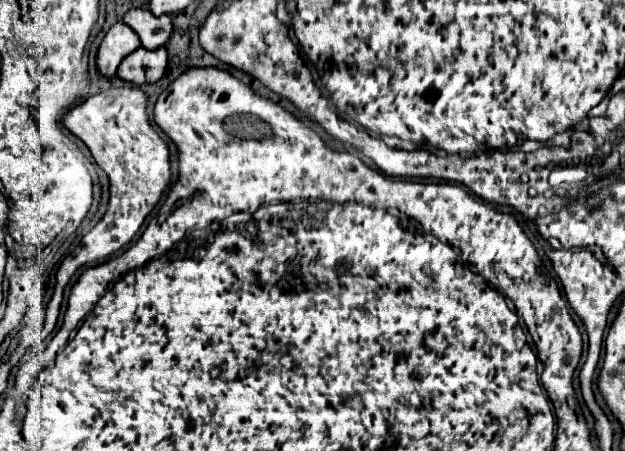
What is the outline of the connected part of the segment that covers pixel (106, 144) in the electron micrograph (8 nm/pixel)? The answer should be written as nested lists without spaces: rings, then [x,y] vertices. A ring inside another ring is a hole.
[[[124,87],[124,89],[106,89],[98,95],[90,95],[82,105],[72,107],[64,117],[62,125],[84,141],[84,145],[90,149],[94,161],[104,169],[104,173],[110,179],[110,201],[108,209],[102,215],[100,223],[90,229],[76,251],[62,261],[56,273],[56,289],[54,295],[46,307],[45,325],[43,337],[47,337],[58,321],[60,315],[60,303],[62,293],[70,277],[80,269],[82,265],[98,259],[106,259],[118,249],[122,249],[126,243],[132,241],[132,237],[138,233],[140,225],[144,223],[146,215],[152,211],[152,207],[160,201],[162,191],[170,183],[170,153],[164,137],[158,133],[158,129],[150,123],[148,111],[146,111],[146,93],[138,87]]]

